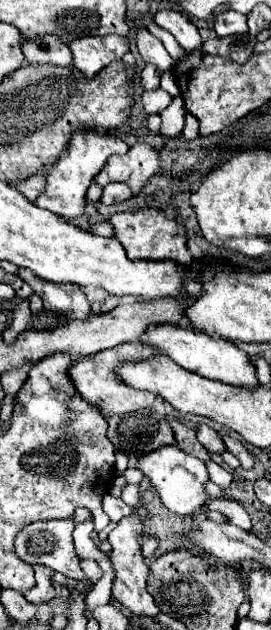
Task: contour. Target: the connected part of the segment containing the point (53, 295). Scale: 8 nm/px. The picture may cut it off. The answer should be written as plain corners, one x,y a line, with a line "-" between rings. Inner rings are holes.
19,269
19,277
25,283
29,283
31,289
43,299
43,309
61,313
65,323
89,317
91,305
79,285
43,281
41,277
33,275
29,269

